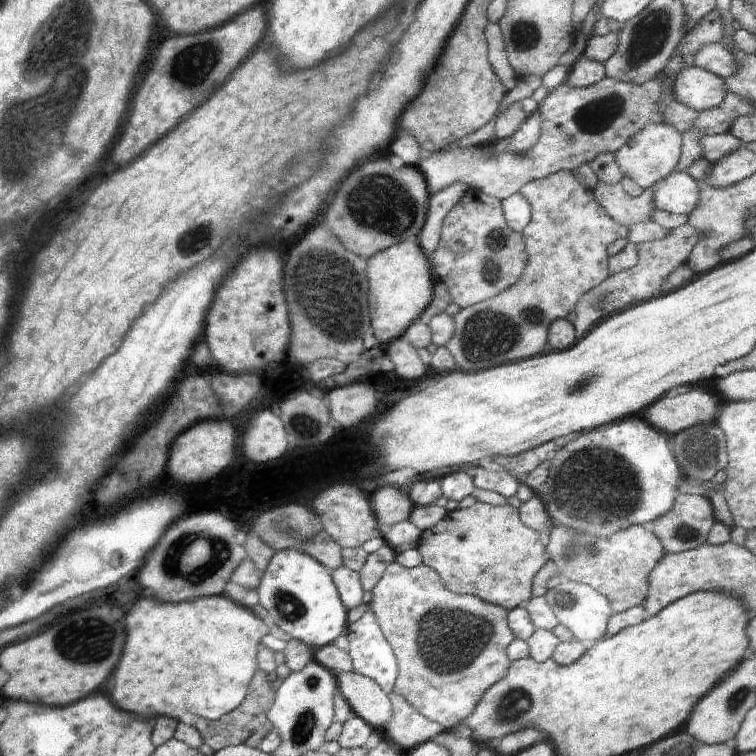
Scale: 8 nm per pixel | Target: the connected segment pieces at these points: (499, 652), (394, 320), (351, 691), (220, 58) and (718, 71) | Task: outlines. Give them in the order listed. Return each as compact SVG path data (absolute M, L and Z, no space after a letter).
M396 561L391 562L378 584L367 595L367 602L372 612L376 614L378 626L397 658L398 676L393 692L406 698L418 712L438 722L445 731L472 716L481 698L509 673L512 660L509 658L508 648L516 640L508 621L509 611L474 594L454 593L445 586L441 575L433 567L422 564L410 568Z
M414 240L399 242L374 254L369 260L370 306L374 310L372 328L381 347L387 347L398 338L406 338L410 322L425 312L435 297L436 277L433 264Z
M354 671L338 672L336 678L339 692L355 714L375 730L385 729L392 718L392 704L384 688Z
M254 8L234 18L234 22L226 22L226 26L220 26L218 30L190 36L172 36L166 40L158 50L152 70L134 96L128 126L124 124L122 138L112 152L112 160L116 164L132 162L150 144L164 137L186 114L190 114L190 110L208 100L216 88L222 86L222 82L234 72L234 68L258 46L264 28L264 10Z
M723 43L704 44L693 57L694 67L702 68L723 79L732 76L738 68L734 54Z

